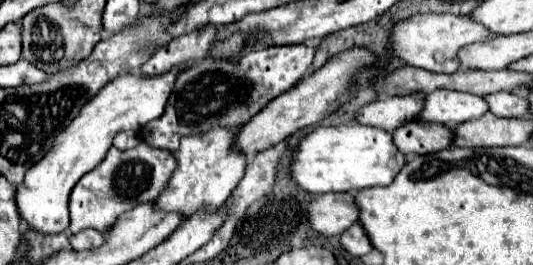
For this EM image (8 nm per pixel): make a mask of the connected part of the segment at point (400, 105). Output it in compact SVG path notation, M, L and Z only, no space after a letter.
M406 95L406 97L384 97L360 107L354 119L360 125L372 125L392 133L406 121L416 119L422 109L424 95Z

